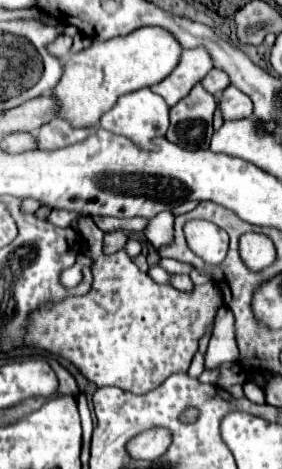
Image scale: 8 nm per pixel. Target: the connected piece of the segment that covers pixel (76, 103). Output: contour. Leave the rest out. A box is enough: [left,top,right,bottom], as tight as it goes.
[52,27,180,127]

